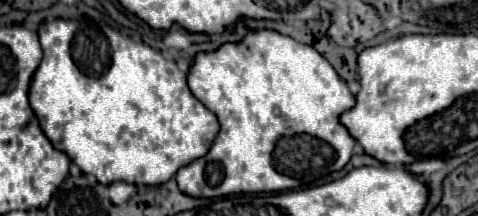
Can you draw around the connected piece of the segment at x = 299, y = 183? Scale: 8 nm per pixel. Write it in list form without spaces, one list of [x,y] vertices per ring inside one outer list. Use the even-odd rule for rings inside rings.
[[[263,29],[257,33],[249,31],[247,43],[239,43],[239,45],[227,43],[215,53],[199,53],[195,57],[191,71],[189,71],[189,89],[209,111],[213,111],[217,115],[217,119],[221,123],[221,131],[219,131],[217,139],[213,141],[209,153],[177,171],[179,189],[189,197],[209,199],[209,197],[223,197],[223,195],[233,195],[233,193],[273,193],[273,191],[283,191],[283,189],[303,189],[303,187],[311,187],[311,183],[319,181],[321,177],[327,177],[329,173],[341,171],[353,157],[353,147],[357,145],[357,141],[349,135],[347,127],[343,127],[339,123],[339,117],[341,117],[341,113],[345,113],[347,109],[351,109],[355,105],[355,95],[349,91],[347,83],[337,75],[337,71],[331,67],[331,63],[319,51],[315,51],[311,45],[299,43],[291,37],[285,37],[285,35],[281,35],[277,31],[269,31],[269,29]]]

